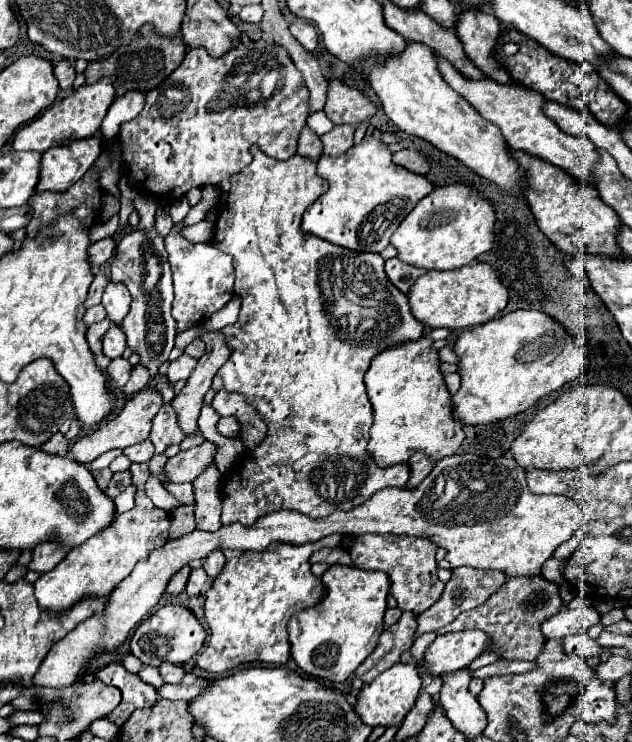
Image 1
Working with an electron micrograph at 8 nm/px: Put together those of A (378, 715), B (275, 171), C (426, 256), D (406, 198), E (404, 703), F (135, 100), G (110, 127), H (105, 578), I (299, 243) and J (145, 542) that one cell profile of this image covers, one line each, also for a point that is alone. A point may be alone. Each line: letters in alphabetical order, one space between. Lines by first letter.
A E
B I
C
D
F G
H J

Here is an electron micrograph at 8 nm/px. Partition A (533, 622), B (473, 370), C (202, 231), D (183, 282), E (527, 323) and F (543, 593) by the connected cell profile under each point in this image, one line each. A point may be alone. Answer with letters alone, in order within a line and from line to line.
A F
B E
C
D

